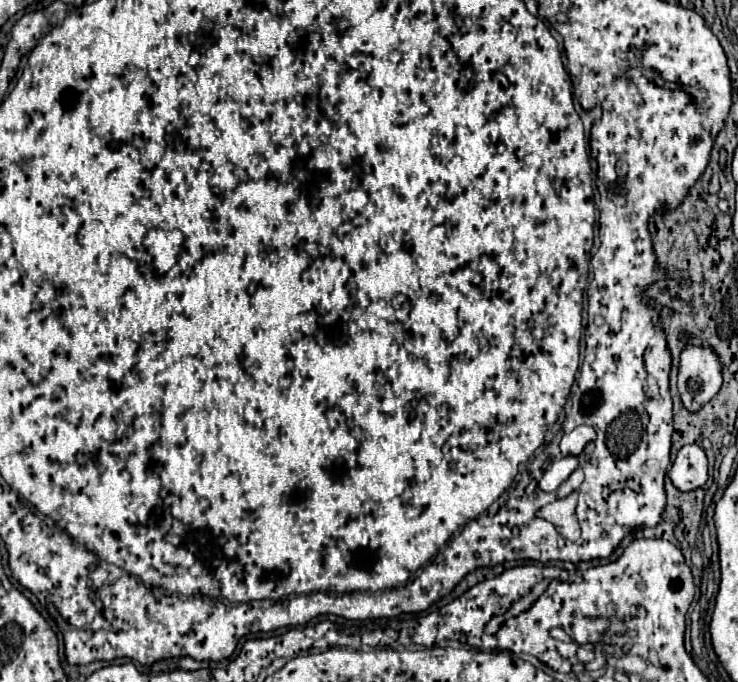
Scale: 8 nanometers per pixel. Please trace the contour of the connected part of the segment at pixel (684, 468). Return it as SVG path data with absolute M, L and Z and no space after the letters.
M696 444L682 446L668 476L672 484L682 492L690 492L704 486L708 480L708 460L704 450Z

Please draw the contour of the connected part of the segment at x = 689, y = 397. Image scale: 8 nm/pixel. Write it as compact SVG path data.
M688 346L680 356L678 392L690 412L698 412L722 386L722 364L712 348Z

